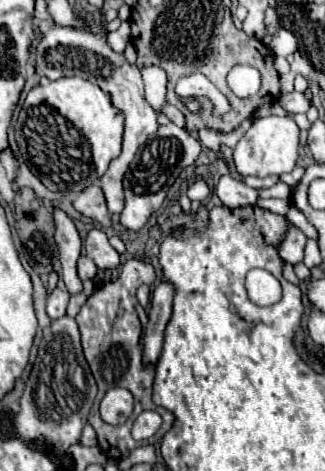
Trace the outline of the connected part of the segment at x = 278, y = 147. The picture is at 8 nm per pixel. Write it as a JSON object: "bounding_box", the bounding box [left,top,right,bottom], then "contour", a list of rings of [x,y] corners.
{"bounding_box":[234,116,300,178],"contour":[[[266,116],[256,118],[250,126],[250,130],[240,138],[240,142],[234,148],[234,164],[242,178],[246,176],[278,176],[284,172],[290,172],[296,166],[298,160],[298,136],[300,128],[290,116]]]}

